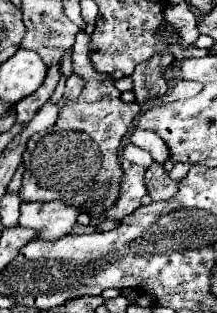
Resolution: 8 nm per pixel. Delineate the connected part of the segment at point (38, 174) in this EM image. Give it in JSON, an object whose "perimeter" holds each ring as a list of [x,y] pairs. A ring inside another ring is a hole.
{"perimeter":[[[85,32],[77,34],[73,44],[71,60],[73,72],[85,80],[83,92],[79,98],[69,100],[59,112],[57,122],[47,132],[35,134],[23,152],[23,186],[21,200],[33,202],[33,188],[43,188],[41,200],[61,200],[67,206],[77,206],[81,212],[87,212],[93,222],[101,222],[105,212],[115,206],[121,190],[121,166],[119,166],[119,144],[133,118],[139,112],[139,104],[125,104],[115,88],[115,82],[99,74],[89,60],[89,42],[91,36]],[[113,146],[115,158],[113,158]]]}

